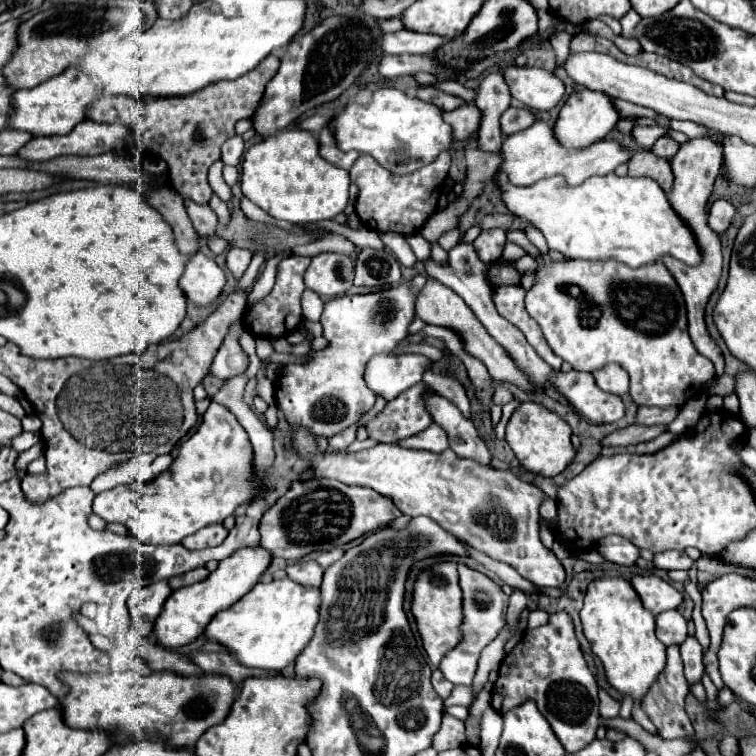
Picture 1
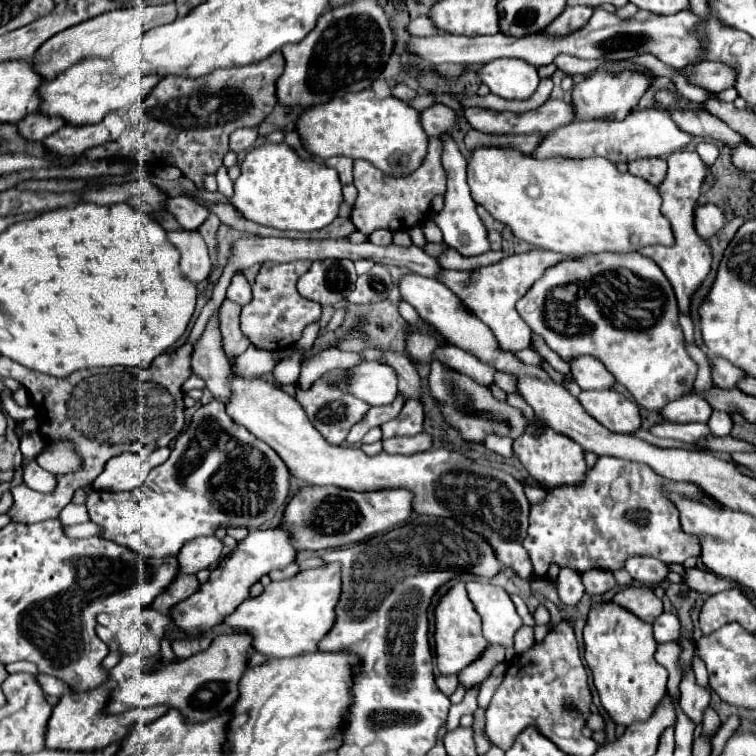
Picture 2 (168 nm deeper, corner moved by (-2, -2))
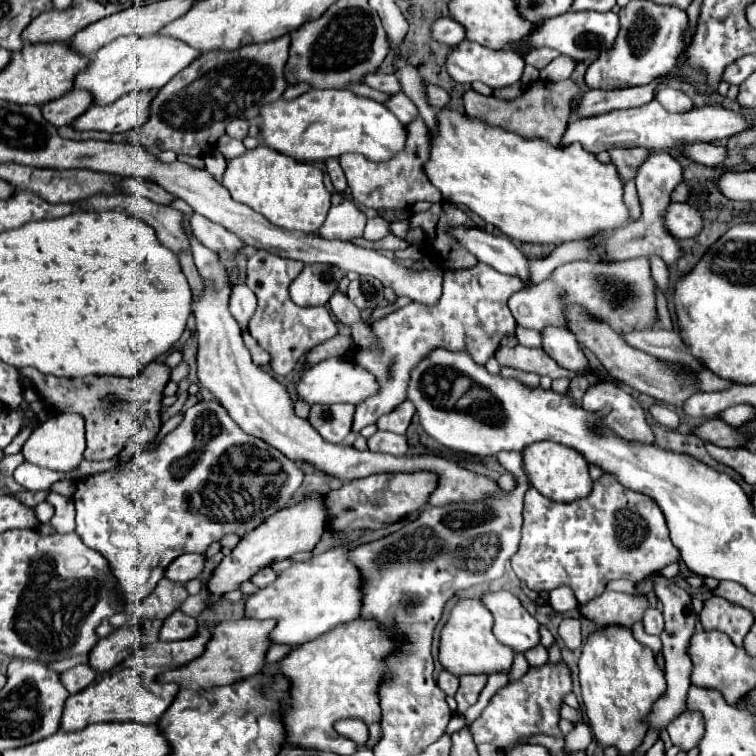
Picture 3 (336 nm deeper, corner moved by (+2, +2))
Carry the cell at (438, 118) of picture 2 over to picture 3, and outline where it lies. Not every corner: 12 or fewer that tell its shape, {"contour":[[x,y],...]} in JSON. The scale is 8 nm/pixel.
{"contour":[[405,93],[387,101],[389,109],[409,125],[419,117],[417,107]]}

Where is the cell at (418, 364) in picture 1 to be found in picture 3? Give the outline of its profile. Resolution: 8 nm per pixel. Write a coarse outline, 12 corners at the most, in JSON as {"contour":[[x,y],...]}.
{"contour":[[325,359],[299,381],[309,403],[361,403],[377,377],[345,359]]}

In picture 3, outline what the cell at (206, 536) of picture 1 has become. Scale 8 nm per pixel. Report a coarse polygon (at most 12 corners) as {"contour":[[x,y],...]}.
{"contour":[[205,553],[177,557],[165,577],[187,583],[199,577],[207,563]]}

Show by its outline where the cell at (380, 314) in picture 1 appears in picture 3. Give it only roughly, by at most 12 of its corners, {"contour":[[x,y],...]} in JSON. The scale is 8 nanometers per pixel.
{"contour":[[311,405],[309,423],[329,443],[351,433],[355,405]]}

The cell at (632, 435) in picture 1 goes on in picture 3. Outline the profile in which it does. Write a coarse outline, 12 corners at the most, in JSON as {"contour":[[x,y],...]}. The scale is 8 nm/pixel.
{"contour":[[719,419],[693,429],[701,441],[717,447],[741,447],[743,433]]}

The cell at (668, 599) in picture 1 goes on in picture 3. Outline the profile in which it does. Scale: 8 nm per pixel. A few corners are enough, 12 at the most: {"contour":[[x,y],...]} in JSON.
{"contour":[[605,591],[579,605],[597,625],[633,625],[643,619],[645,595]]}

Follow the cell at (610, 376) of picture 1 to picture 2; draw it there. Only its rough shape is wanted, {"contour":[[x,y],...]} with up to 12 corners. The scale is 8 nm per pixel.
{"contour":[[595,357],[569,361],[583,389],[609,389],[615,377]]}

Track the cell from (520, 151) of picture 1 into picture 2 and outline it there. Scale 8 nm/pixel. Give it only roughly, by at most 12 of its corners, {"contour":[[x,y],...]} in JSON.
{"contour":[[669,109],[575,121],[537,159],[667,157],[693,141]]}

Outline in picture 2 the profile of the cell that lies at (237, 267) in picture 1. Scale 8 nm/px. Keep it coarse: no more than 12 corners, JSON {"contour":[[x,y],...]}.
{"contour":[[235,273],[227,297],[241,307],[251,301],[251,285]]}

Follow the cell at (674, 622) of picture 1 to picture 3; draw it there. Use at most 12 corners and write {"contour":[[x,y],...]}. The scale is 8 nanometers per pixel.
{"contour":[[647,609],[643,617],[645,633],[663,633],[663,613]]}

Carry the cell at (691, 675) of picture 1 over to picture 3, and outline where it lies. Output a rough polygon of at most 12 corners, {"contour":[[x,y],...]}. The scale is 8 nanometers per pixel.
{"contour":[[681,713],[667,727],[673,745],[689,751],[703,737],[703,715]]}

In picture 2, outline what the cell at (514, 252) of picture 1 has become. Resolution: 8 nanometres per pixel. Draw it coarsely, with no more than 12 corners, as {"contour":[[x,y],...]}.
{"contour":[[448,247],[437,260],[444,269],[463,271],[494,264],[502,251],[463,257]]}

